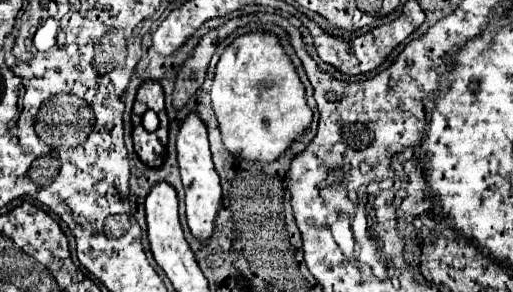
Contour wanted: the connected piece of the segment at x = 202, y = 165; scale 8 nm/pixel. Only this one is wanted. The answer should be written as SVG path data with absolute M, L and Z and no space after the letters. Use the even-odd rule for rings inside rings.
M191 112L183 120L179 134L177 134L177 162L181 170L181 180L185 186L185 206L187 206L187 224L193 232L195 238L207 240L213 234L213 220L221 202L221 184L219 176L213 168L211 162L211 152L209 152L209 140L207 140L207 128L203 120Z

